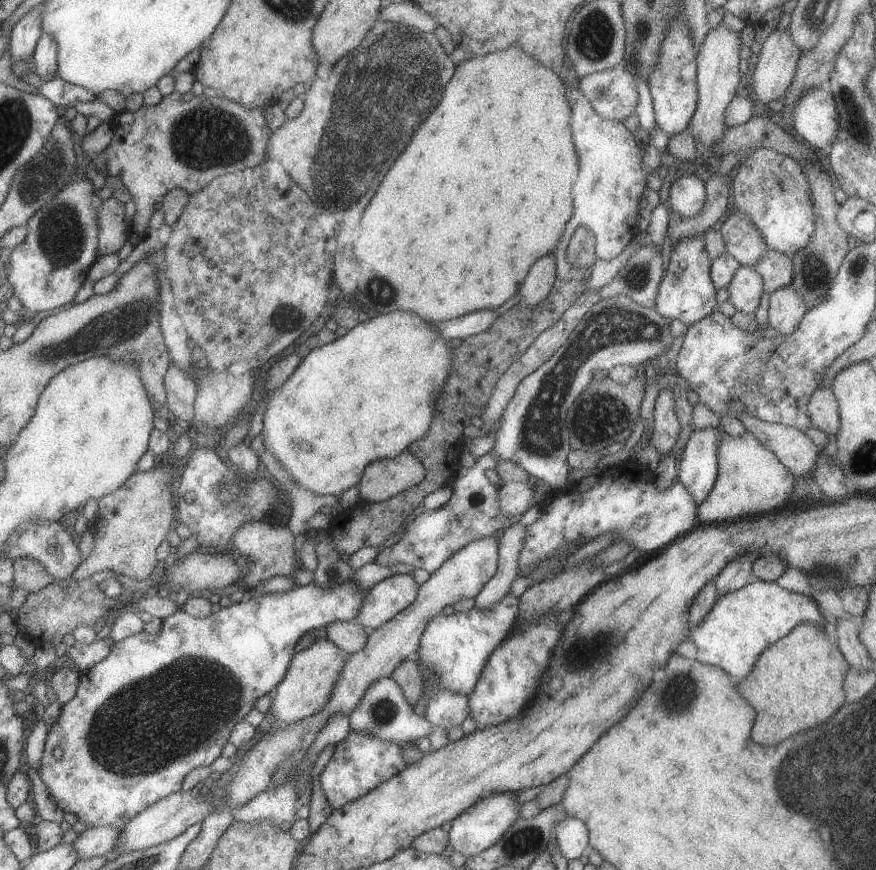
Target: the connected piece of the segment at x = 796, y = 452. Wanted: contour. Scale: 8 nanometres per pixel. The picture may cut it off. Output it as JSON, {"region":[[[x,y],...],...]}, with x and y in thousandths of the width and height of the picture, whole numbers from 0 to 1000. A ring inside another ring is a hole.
{"region":[[[841,477],[847,487],[876,516],[879,516],[909,548],[918,548],[928,540],[936,517],[919,495],[890,486],[878,486],[866,480]]]}

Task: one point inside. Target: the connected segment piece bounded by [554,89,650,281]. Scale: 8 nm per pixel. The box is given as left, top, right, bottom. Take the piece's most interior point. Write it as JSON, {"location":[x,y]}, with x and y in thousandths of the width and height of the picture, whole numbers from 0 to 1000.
{"location":[699,205]}

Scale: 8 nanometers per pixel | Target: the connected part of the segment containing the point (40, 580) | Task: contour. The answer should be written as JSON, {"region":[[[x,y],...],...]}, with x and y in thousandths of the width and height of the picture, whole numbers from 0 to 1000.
{"region":[[[21,640],[15,644],[15,664],[11,669],[17,676],[30,677],[33,682],[45,679],[48,675],[66,669],[54,659],[41,643],[34,640]]]}

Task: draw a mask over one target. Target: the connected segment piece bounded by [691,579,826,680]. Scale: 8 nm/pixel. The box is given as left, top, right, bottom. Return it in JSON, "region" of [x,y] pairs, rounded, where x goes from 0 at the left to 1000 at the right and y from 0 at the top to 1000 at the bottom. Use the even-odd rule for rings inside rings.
{"region":[[[860,666],[854,672],[818,689],[805,711],[789,723],[789,733],[797,746],[793,757],[822,767],[847,782],[857,774],[873,745],[888,738],[913,716],[932,716],[943,721],[934,700],[933,686],[902,680],[886,668]]]}

